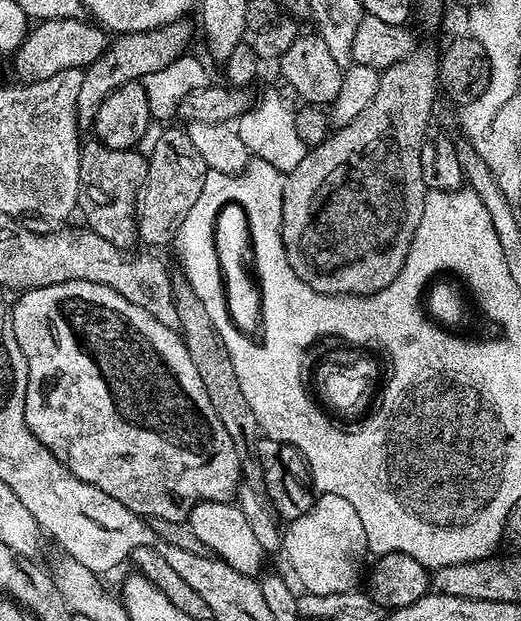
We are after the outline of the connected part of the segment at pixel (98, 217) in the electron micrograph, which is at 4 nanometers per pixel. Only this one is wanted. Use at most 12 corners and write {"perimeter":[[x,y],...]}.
{"perimeter":[[85,142],[86,225],[110,245],[138,243],[148,159]]}

